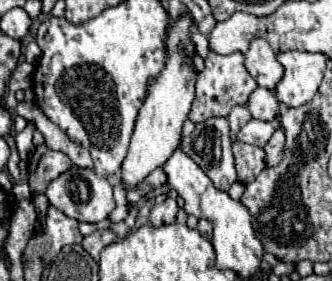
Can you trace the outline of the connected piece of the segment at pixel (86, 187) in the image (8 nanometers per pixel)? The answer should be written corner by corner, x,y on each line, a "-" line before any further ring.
71,166
67,172
57,176
47,186
45,194
57,210
61,210
65,216
75,218
79,222
101,222
109,218
109,214
115,210
113,186
109,184
109,180
105,176
97,176
93,170
85,170
79,166

